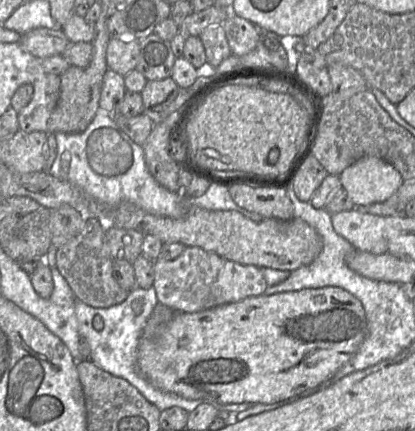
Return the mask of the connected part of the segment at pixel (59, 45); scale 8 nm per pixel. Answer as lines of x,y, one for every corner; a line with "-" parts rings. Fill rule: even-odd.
36,28
22,34
19,43
33,56
43,59
54,55
62,55
70,41
61,28

